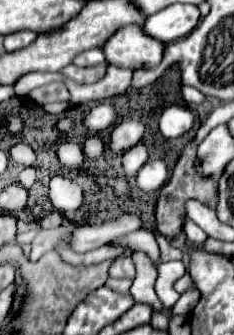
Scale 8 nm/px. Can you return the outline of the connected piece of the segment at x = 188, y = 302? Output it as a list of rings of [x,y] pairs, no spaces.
[[[187,290],[185,294],[181,294],[177,304],[171,308],[171,314],[173,316],[189,316],[189,312],[195,308],[197,302],[199,302],[199,294],[191,294],[191,290]]]

